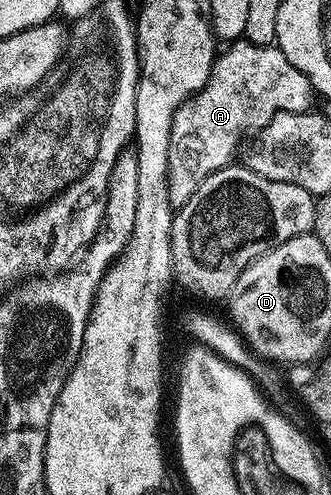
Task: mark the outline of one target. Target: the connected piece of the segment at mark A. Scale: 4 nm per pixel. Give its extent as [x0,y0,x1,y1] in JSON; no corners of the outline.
[167,38,313,209]

